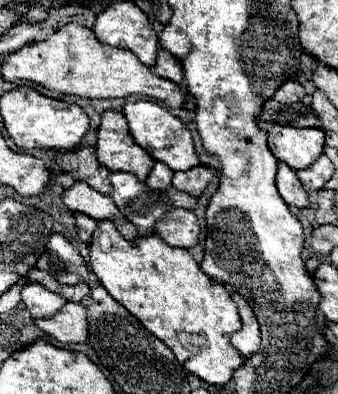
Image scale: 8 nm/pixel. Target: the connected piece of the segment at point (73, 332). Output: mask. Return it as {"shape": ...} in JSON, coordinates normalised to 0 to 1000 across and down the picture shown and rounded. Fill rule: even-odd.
{"shape":[[[201,764],[160,805],[107,810],[107,825],[178,871],[249,871],[260,860],[260,779]]]}

